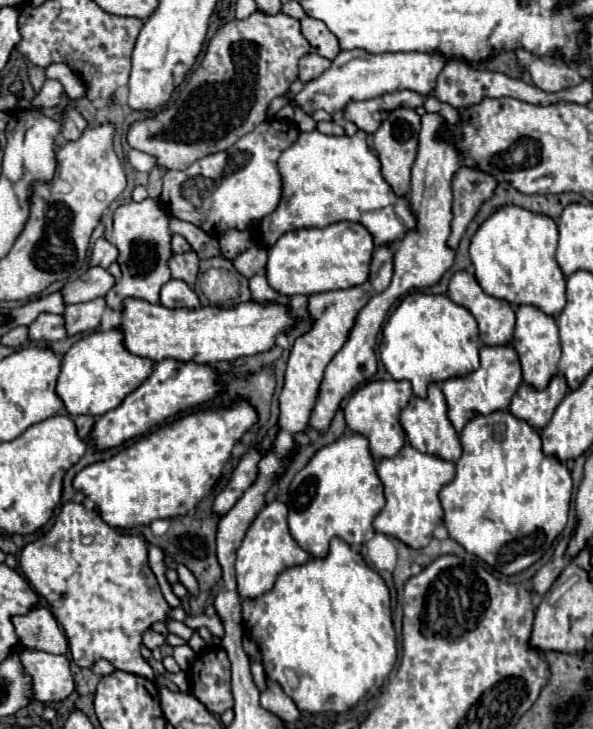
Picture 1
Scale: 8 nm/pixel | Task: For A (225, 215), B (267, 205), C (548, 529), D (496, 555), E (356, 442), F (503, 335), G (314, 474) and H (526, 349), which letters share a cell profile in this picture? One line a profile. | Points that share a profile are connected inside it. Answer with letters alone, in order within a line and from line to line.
A B
C D
E G
F
H

